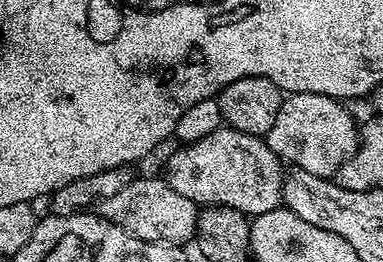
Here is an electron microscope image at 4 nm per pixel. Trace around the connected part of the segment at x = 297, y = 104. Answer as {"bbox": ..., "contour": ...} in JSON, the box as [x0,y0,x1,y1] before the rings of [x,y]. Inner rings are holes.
{"bbox":[263,92,359,178],"contour":[[[294,92],[282,99],[275,126],[271,126],[263,139],[282,161],[290,160],[294,169],[329,178],[356,152],[359,125],[342,101],[323,94]]]}

